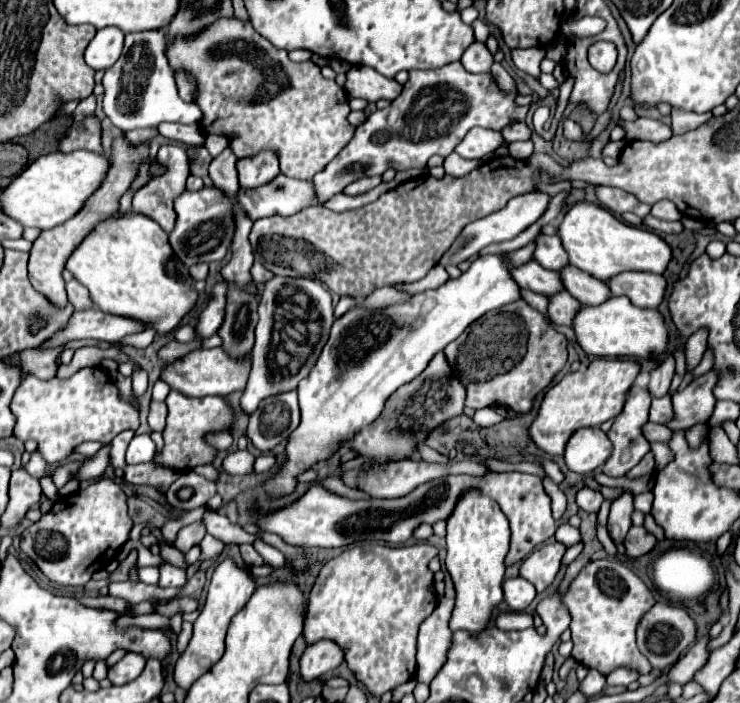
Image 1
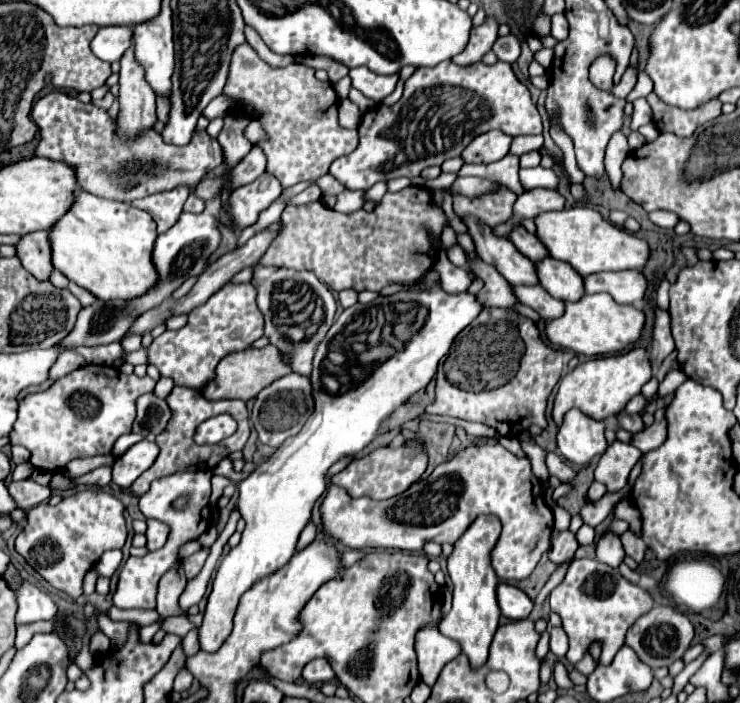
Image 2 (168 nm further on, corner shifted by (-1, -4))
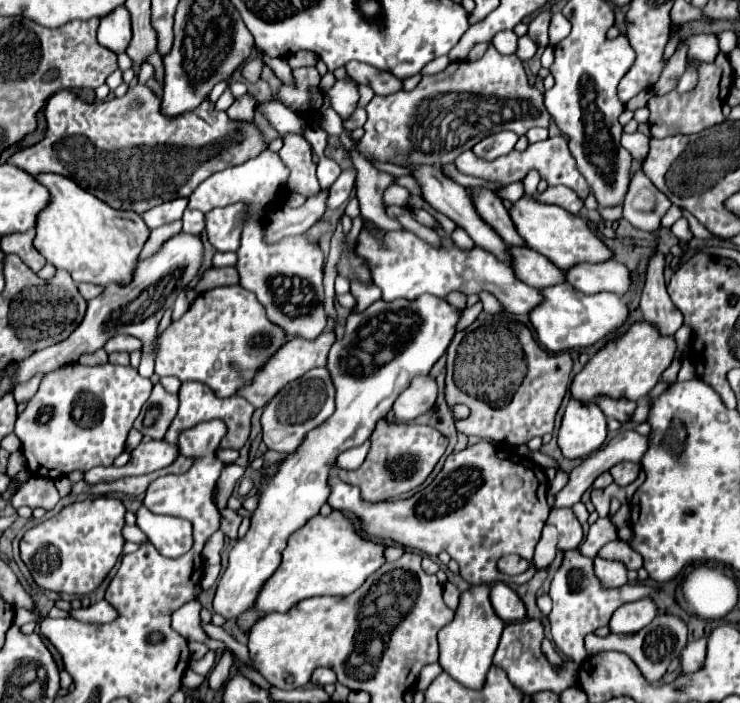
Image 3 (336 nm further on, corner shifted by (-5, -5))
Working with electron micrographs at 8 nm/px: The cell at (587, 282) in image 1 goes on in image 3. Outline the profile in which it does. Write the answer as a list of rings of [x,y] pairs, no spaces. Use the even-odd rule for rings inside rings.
[[[510,247],[512,253],[512,269],[518,279],[536,289],[554,287],[566,281],[566,271],[554,267],[546,257],[538,255],[538,251],[530,247]]]

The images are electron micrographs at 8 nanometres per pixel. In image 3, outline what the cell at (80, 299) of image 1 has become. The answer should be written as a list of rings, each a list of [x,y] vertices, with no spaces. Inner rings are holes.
[[[80,283],[80,285],[78,285],[78,291],[80,291],[80,295],[82,295],[86,301],[90,301],[90,299],[98,297],[98,295],[104,291],[104,287],[90,285],[90,283]]]

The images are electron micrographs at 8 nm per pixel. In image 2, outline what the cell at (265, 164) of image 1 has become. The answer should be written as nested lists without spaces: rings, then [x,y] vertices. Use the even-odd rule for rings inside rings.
[[[262,174],[262,178],[246,184],[230,194],[228,200],[228,220],[234,232],[242,232],[244,228],[252,226],[260,212],[266,210],[282,192],[280,182],[272,174]]]

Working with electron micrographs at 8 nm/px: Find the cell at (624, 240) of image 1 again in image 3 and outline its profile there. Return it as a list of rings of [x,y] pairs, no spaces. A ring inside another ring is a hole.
[[[522,197],[516,201],[510,209],[510,217],[518,229],[518,233],[524,237],[526,245],[534,251],[548,257],[552,263],[556,263],[560,269],[574,267],[578,263],[604,263],[614,257],[612,249],[606,247],[596,231],[588,225],[586,219],[580,215],[570,215],[558,205],[546,205],[538,203],[530,197]]]

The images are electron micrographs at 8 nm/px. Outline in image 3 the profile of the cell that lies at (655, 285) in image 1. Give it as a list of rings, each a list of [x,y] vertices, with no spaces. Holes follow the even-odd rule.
[[[614,259],[604,263],[580,263],[566,271],[566,281],[586,295],[596,295],[602,291],[626,295],[632,285],[628,267]]]

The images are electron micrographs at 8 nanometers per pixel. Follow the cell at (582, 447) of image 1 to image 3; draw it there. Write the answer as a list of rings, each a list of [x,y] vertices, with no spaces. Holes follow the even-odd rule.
[[[570,399],[562,417],[562,429],[558,431],[558,447],[562,449],[562,455],[568,459],[584,459],[604,445],[606,433],[606,417],[602,415],[602,409],[596,403],[580,403]]]

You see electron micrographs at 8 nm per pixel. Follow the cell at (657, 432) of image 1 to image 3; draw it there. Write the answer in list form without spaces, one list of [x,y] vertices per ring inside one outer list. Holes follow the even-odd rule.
[[[604,397],[604,399],[598,399],[598,407],[604,411],[606,417],[612,417],[620,423],[628,423],[630,415],[636,409],[636,403],[626,401],[626,399],[608,399],[608,397]]]

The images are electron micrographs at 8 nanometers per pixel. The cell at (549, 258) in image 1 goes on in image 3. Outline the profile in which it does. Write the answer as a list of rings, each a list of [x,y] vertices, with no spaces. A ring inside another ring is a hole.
[[[472,187],[472,201],[476,205],[476,211],[480,217],[496,229],[496,233],[514,247],[526,247],[524,239],[518,235],[518,229],[514,229],[514,221],[510,219],[508,209],[502,205],[502,201],[496,197],[494,191],[482,189],[482,187]]]

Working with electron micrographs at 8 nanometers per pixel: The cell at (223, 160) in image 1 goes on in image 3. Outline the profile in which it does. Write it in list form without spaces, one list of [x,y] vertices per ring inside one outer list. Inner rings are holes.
[[[246,93],[240,99],[236,99],[226,113],[234,121],[244,121],[244,123],[250,121],[250,123],[254,123],[254,105],[256,105],[256,99],[250,93]]]

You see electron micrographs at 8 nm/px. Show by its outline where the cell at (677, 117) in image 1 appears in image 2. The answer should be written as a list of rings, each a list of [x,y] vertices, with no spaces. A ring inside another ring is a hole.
[[[652,92],[648,104],[654,112],[654,124],[660,132],[672,132],[676,136],[690,136],[698,126],[720,116],[720,100],[708,100],[694,110],[682,110],[676,106],[660,106],[660,98]]]

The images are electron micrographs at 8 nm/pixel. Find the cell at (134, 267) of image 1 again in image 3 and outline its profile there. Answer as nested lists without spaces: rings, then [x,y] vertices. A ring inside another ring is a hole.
[[[40,173],[36,179],[48,187],[52,199],[48,207],[38,215],[34,247],[56,269],[68,271],[76,283],[94,283],[102,287],[116,283],[126,287],[126,283],[130,283],[134,277],[140,249],[150,237],[146,223],[136,215],[126,217],[124,211],[112,209],[68,177]]]

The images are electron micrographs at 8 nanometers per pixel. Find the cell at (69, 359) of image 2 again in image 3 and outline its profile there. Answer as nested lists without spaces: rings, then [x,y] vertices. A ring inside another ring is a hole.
[[[34,375],[34,379],[26,381],[26,383],[20,383],[16,389],[14,389],[14,397],[16,397],[16,403],[22,403],[22,401],[28,401],[36,391],[38,391],[38,385],[42,381],[42,375]]]

